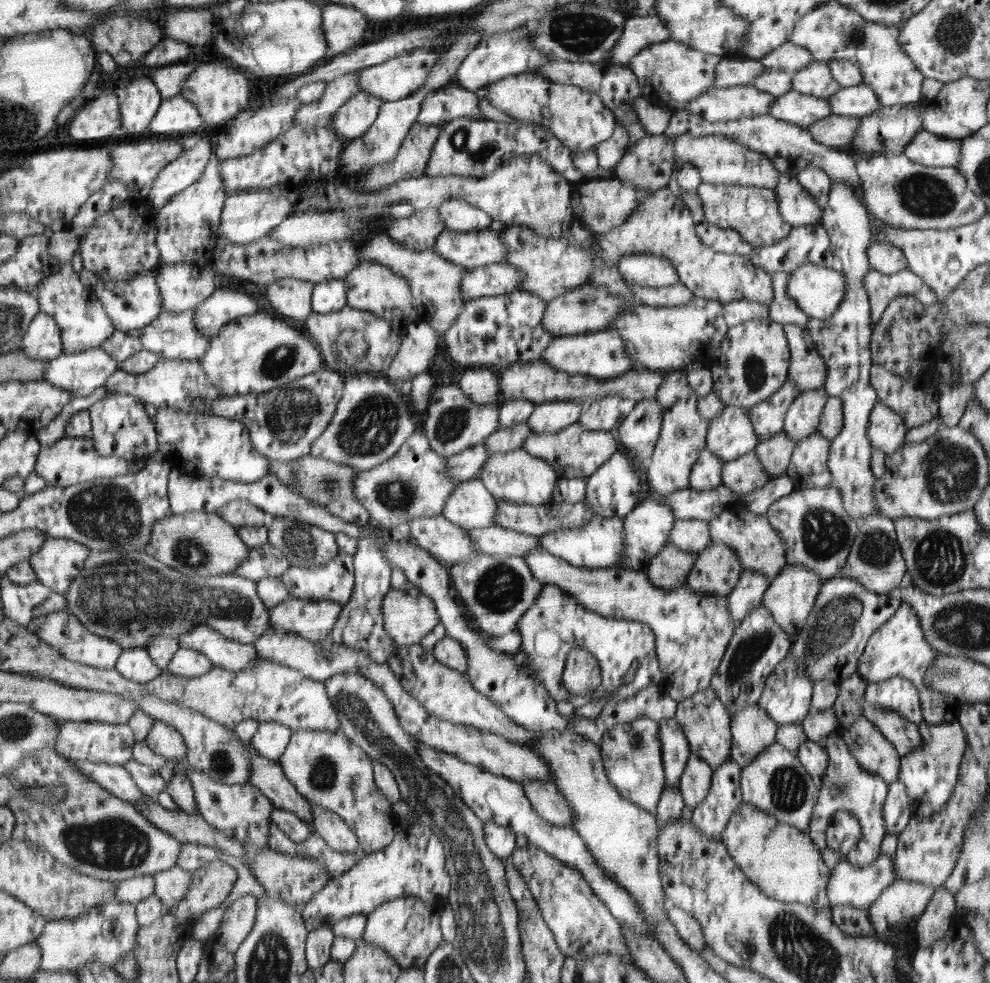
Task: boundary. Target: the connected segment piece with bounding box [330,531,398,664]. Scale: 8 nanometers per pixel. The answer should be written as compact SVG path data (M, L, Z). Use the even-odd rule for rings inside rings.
M361 533L358 539L359 546L353 555L354 587L352 595L346 605L342 607L336 624L333 625L330 636L336 644L364 650L376 664L386 663L392 651L398 647L383 627L382 602L385 594L392 588L390 585L391 568L384 556L382 543L378 540L379 534Z

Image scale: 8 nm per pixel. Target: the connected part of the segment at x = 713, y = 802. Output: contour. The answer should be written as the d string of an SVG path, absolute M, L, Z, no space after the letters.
M728 760L713 770L712 785L706 801L694 808L692 823L706 839L721 842L722 830L743 802L741 769Z

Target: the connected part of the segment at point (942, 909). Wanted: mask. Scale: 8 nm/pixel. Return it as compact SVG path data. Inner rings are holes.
M944 885L939 886L936 893L930 897L930 902L915 927L917 949L931 946L944 938L954 915L954 894Z

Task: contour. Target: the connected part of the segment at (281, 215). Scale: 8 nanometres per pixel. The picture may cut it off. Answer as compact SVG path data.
M243 191L226 197L221 212L219 232L227 242L246 245L267 237L292 211L300 205L297 195L292 193Z

